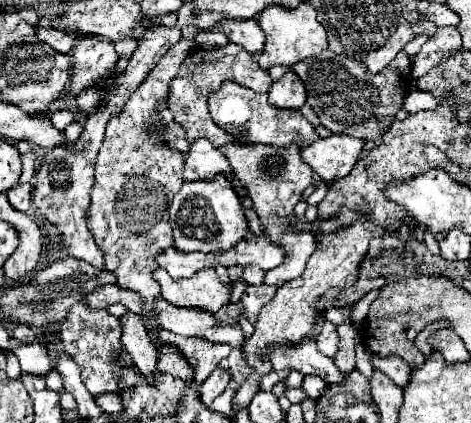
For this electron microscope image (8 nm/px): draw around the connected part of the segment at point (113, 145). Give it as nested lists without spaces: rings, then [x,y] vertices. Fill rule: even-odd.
[[[181,38],[179,44],[175,44],[157,62],[157,66],[147,74],[147,80],[131,94],[131,98],[123,106],[121,114],[117,114],[107,124],[105,138],[103,138],[103,144],[101,144],[101,150],[97,156],[97,164],[95,164],[95,186],[91,190],[91,208],[87,214],[89,230],[95,236],[97,246],[105,254],[107,270],[117,274],[119,286],[143,294],[143,298],[147,298],[147,306],[151,306],[151,302],[161,296],[159,284],[153,280],[153,272],[157,270],[155,254],[159,254],[159,250],[165,250],[167,246],[173,246],[171,224],[169,224],[169,204],[171,204],[171,198],[175,196],[175,192],[179,192],[179,188],[183,184],[183,164],[185,164],[183,154],[163,146],[163,140],[159,140],[157,136],[151,136],[149,130],[155,128],[155,124],[153,124],[155,122],[155,102],[167,100],[171,78],[175,78],[183,58],[187,54],[191,54],[193,50],[195,50],[195,42],[189,38]]]

